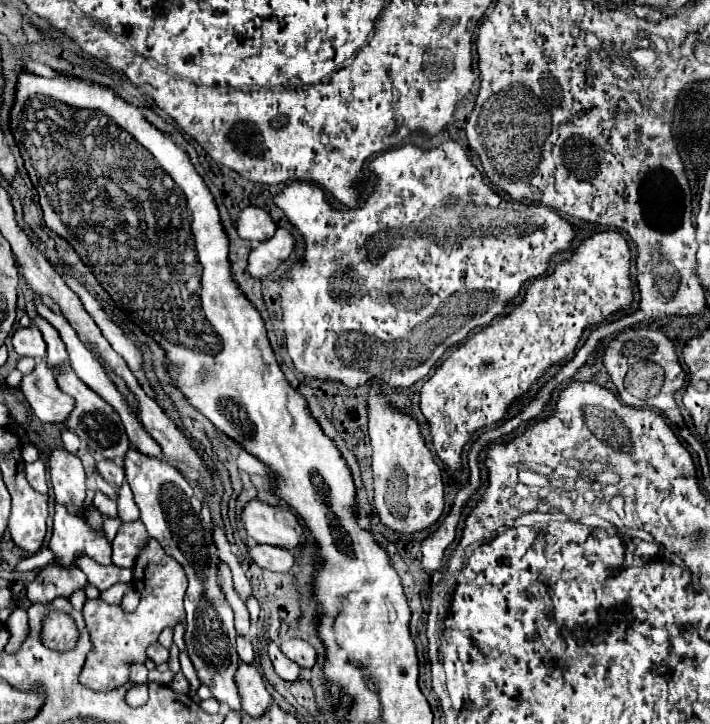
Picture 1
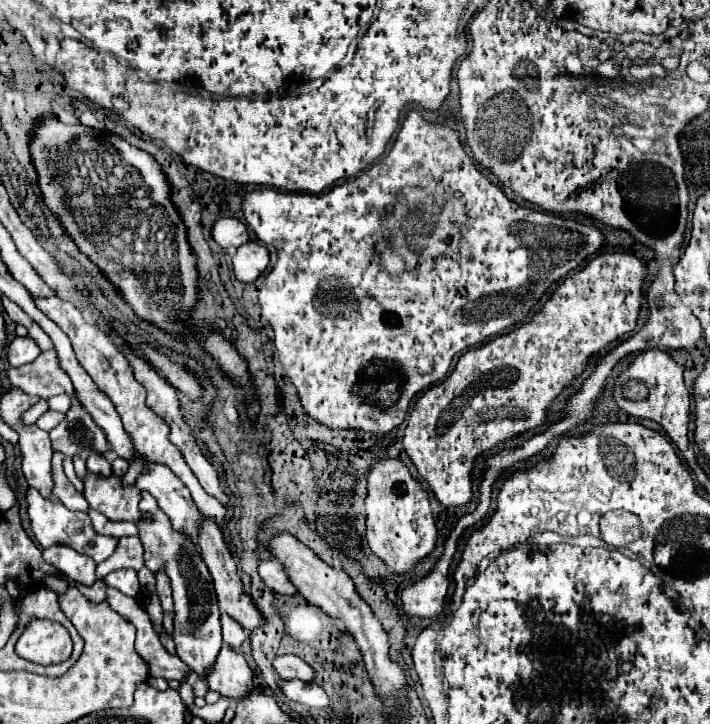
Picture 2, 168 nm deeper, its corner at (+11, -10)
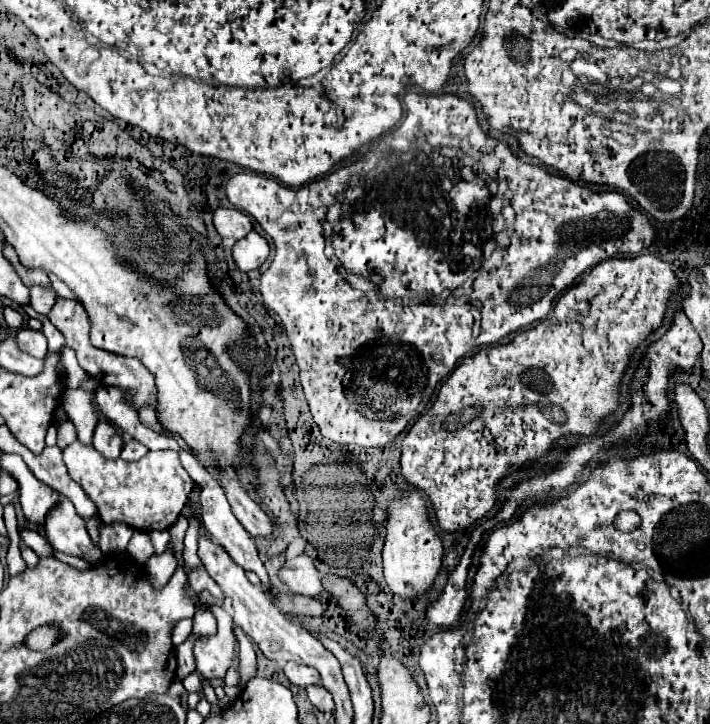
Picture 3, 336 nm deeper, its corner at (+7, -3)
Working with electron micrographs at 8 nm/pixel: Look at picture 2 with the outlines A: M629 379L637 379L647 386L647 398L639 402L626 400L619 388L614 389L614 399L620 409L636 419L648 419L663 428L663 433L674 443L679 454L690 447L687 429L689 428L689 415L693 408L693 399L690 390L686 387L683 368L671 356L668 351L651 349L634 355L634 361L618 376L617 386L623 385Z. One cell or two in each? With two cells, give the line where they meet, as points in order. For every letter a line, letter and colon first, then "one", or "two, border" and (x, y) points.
A: one

